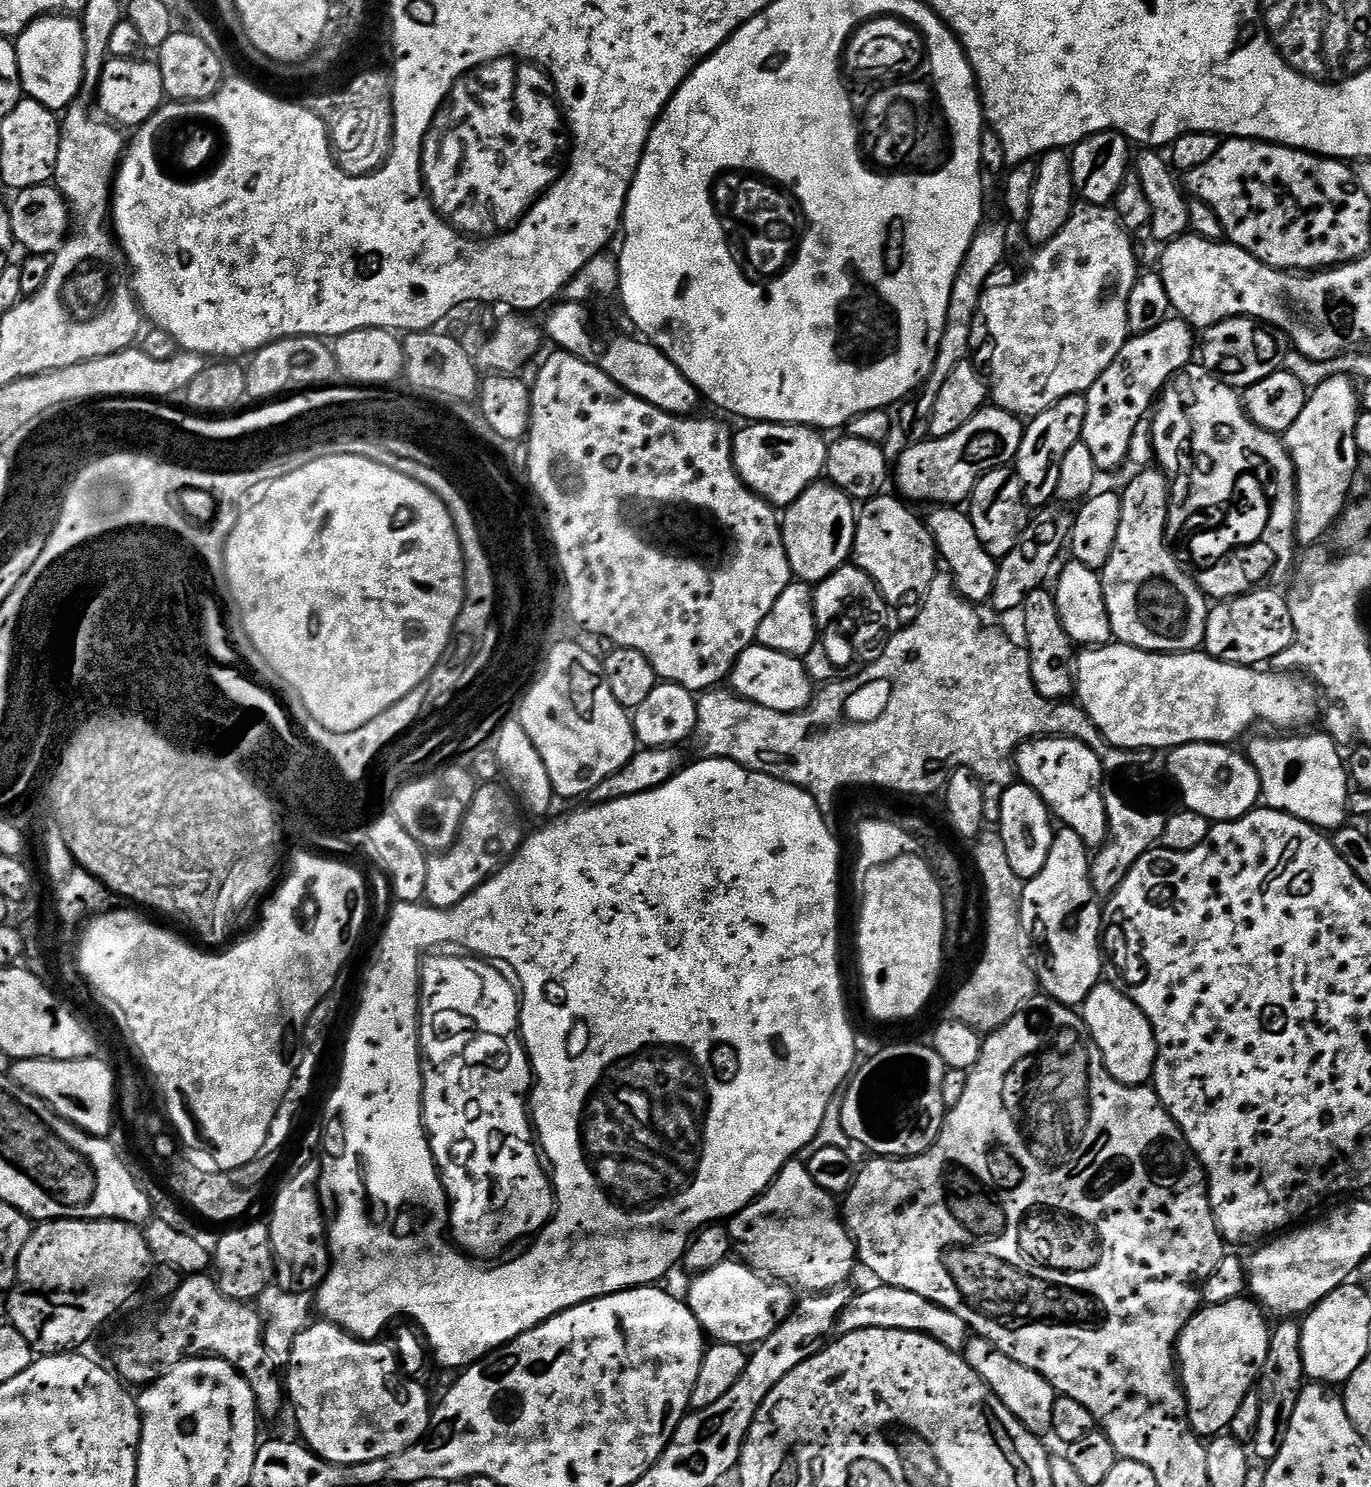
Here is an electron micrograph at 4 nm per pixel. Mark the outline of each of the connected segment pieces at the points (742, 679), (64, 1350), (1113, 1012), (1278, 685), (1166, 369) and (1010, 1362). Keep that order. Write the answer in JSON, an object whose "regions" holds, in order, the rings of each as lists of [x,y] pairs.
{"regions":[[[[758,643],[742,650],[736,659],[736,664],[732,667],[730,688],[744,700],[766,706],[766,710],[779,712],[803,712],[814,699],[814,685],[804,668],[803,659],[770,650]]],[[[46,1220],[37,1223],[30,1234],[30,1242],[26,1242],[25,1248],[22,1249],[22,1258],[18,1258],[18,1278],[14,1282],[12,1291],[6,1296],[8,1300],[7,1323],[13,1324],[18,1334],[22,1334],[26,1342],[30,1342],[33,1353],[40,1356],[59,1356],[71,1353],[73,1350],[83,1349],[80,1347],[143,1286],[148,1271],[150,1271],[150,1276],[153,1268],[154,1257],[150,1246],[146,1242],[143,1231],[135,1224],[123,1224],[120,1220]]],[[[1101,982],[1084,999],[1082,1015],[1084,1025],[1100,1051],[1099,1063],[1103,1071],[1120,1084],[1147,1085],[1156,1065],[1156,1039],[1154,1030],[1140,1007],[1126,993],[1118,990],[1115,984]]],[[[1113,642],[1103,646],[1093,647],[1091,650],[1084,650],[1076,657],[1074,669],[1074,696],[1081,708],[1087,712],[1089,718],[1098,726],[1105,738],[1115,746],[1115,748],[1127,748],[1129,750],[1157,750],[1165,748],[1171,750],[1181,748],[1187,744],[1222,744],[1231,745],[1231,740],[1236,740],[1251,724],[1256,724],[1261,720],[1264,724],[1273,724],[1276,730],[1304,730],[1316,720],[1316,715],[1321,715],[1320,700],[1316,697],[1318,688],[1311,679],[1300,674],[1289,674],[1287,671],[1257,670],[1256,668],[1243,668],[1237,664],[1227,664],[1221,660],[1215,660],[1203,650],[1195,652],[1177,652],[1175,654],[1165,654],[1162,652],[1147,652],[1141,648],[1135,648],[1129,644]]],[[[1179,318],[1164,320],[1162,326],[1154,326],[1146,334],[1129,335],[1122,350],[1118,350],[1118,358],[1090,386],[1086,393],[1086,422],[1080,438],[1090,449],[1094,466],[1101,473],[1112,472],[1127,462],[1144,415],[1146,420],[1169,380],[1193,363],[1192,351],[1195,348],[1197,351],[1198,340],[1192,335],[1192,325]]],[[[981,1336],[969,1339],[962,1355],[966,1363],[988,1383],[1002,1406],[1006,1406],[1006,1410],[1010,1410],[1010,1414],[1014,1414],[1014,1418],[1018,1418],[1018,1422],[1026,1426],[1026,1430],[1039,1437],[1051,1433],[1054,1402],[1058,1393],[1050,1386],[1050,1382],[1046,1382],[1046,1378],[1042,1378],[1042,1374],[1030,1370],[1030,1366],[1022,1366],[1022,1362],[1014,1362],[1014,1358],[1002,1354],[998,1346]]]]}

